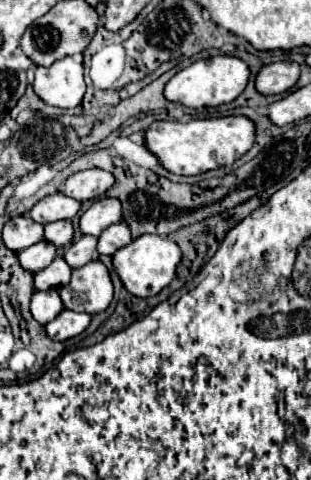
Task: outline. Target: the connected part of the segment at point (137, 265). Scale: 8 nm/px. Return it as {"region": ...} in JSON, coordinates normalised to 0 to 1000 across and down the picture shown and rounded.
{"region":[[[453,490],[363,531],[363,556],[383,581],[395,585],[402,602],[434,619],[486,619],[505,615],[524,598],[537,598],[563,577],[576,544],[582,519],[569,515],[569,506],[518,490]]]}

